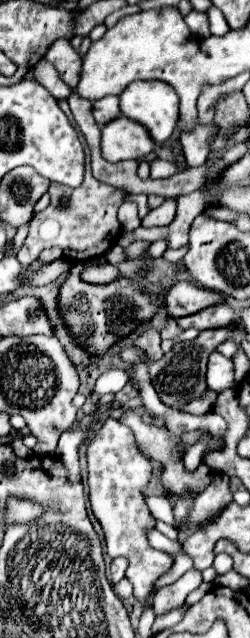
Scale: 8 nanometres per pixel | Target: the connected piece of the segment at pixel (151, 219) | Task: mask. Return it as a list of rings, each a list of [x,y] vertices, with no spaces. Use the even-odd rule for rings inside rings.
[[[166,200],[162,206],[158,206],[156,210],[150,210],[146,214],[146,218],[142,220],[142,226],[168,226],[174,220],[176,214],[176,202],[174,200]]]

